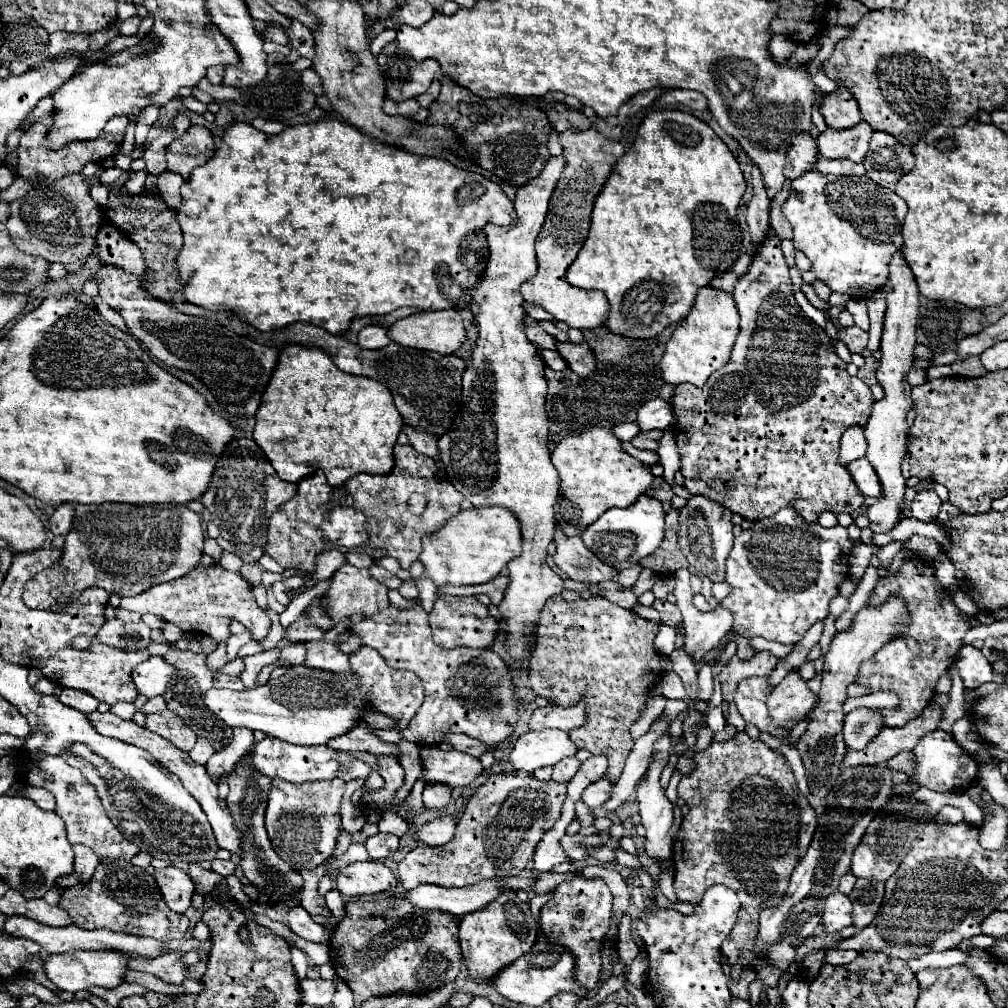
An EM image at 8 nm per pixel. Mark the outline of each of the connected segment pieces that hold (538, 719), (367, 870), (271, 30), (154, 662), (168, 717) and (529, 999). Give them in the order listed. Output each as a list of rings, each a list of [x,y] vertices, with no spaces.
[[[576,704],[570,708],[562,706],[546,706],[546,708],[536,708],[530,720],[530,730],[546,730],[546,728],[558,728],[564,732],[570,732],[574,728],[584,726],[586,722],[586,710],[584,704]]]
[[[354,862],[336,876],[336,888],[344,896],[362,896],[362,894],[378,894],[394,888],[396,876],[382,862]]]
[[[266,26],[264,38],[272,40],[272,42],[276,42],[276,44],[288,44],[288,36],[286,36],[286,32],[284,32],[280,26]]]
[[[150,656],[146,662],[138,664],[132,670],[132,680],[140,694],[154,698],[154,696],[164,694],[166,684],[174,672],[176,672],[176,668],[170,666],[168,662],[164,662],[162,656]]]
[[[164,710],[164,712],[156,712],[156,714],[148,714],[146,716],[146,728],[166,740],[170,740],[176,748],[190,752],[194,742],[196,742],[196,734],[184,724],[184,720],[172,712],[172,710]]]
[[[538,940],[528,954],[518,958],[514,964],[504,968],[490,984],[496,992],[506,996],[512,1002],[528,1004],[528,1006],[542,1006],[558,992],[572,992],[580,998],[588,996],[588,988],[576,984],[576,960],[572,960],[572,952],[568,948],[560,948],[560,944],[548,944],[546,940]]]

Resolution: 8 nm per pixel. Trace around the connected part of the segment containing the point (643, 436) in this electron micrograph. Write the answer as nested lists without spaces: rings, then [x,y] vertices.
[[[648,430],[648,432],[640,432],[632,444],[640,450],[658,450],[658,444],[660,444],[660,438],[662,438],[662,432],[660,430]]]

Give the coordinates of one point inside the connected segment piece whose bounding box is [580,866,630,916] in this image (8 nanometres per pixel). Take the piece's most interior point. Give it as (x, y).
(613, 880)

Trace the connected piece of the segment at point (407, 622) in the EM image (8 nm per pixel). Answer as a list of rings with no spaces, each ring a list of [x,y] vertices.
[[[388,606],[372,618],[354,624],[334,642],[306,642],[304,664],[336,674],[346,674],[350,678],[350,656],[338,650],[340,640],[348,638],[350,634],[360,636],[364,646],[370,646],[378,654],[382,654],[390,667],[410,670],[424,682],[426,698],[416,716],[410,720],[408,728],[402,730],[404,740],[410,740],[418,746],[438,746],[444,734],[468,734],[496,746],[514,734],[514,728],[520,722],[518,708],[522,708],[522,700],[516,692],[512,676],[508,676],[506,662],[490,648],[446,650],[436,646],[428,624],[428,614],[422,606],[414,606],[408,610]]]

